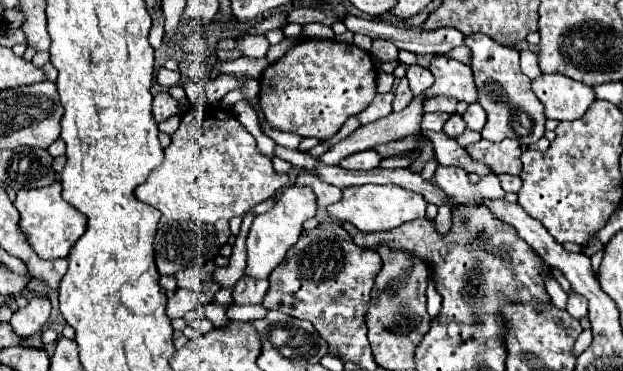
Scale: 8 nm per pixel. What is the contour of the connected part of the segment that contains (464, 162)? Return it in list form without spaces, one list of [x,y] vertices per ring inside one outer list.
[[[425,132],[425,136],[433,142],[435,158],[439,160],[439,164],[443,164],[443,166],[459,166],[459,168],[463,168],[467,172],[475,172],[479,176],[487,176],[487,174],[493,172],[487,164],[473,160],[467,154],[467,150],[461,148],[455,140],[447,138],[447,134],[443,134],[443,132]]]

